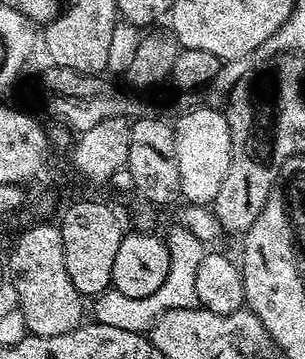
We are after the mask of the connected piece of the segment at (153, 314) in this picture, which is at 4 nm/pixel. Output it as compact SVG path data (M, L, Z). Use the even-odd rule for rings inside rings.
M182 226L175 227L169 230L168 236L166 235L170 254L170 270L166 274L166 282L162 282L162 286L146 298L126 298L124 294L118 294L115 290L103 292L94 300L96 304L95 323L114 326L118 330L143 333L145 329L151 327L152 321L157 320L166 310L197 307L194 278L198 275L198 262L202 262L206 244L205 241L194 238L190 230Z

